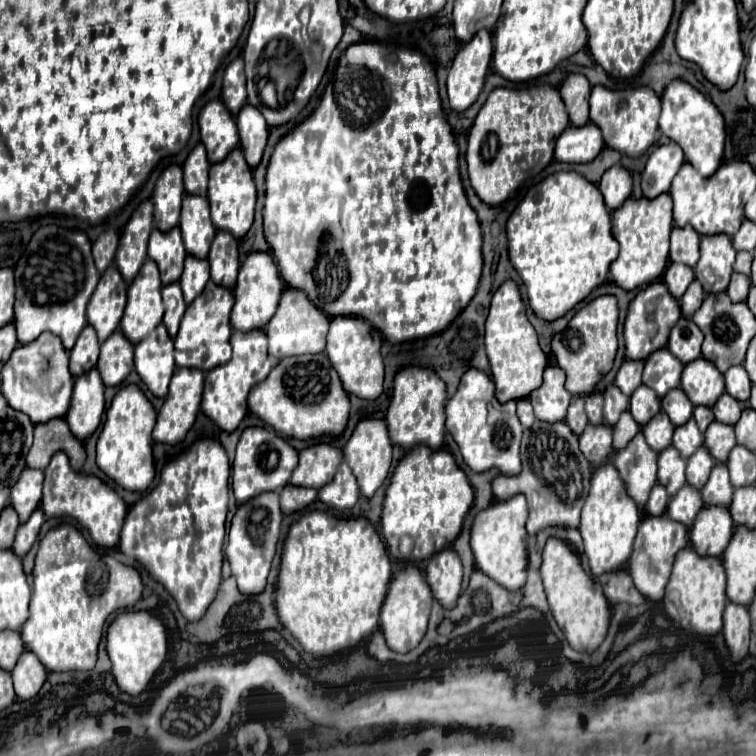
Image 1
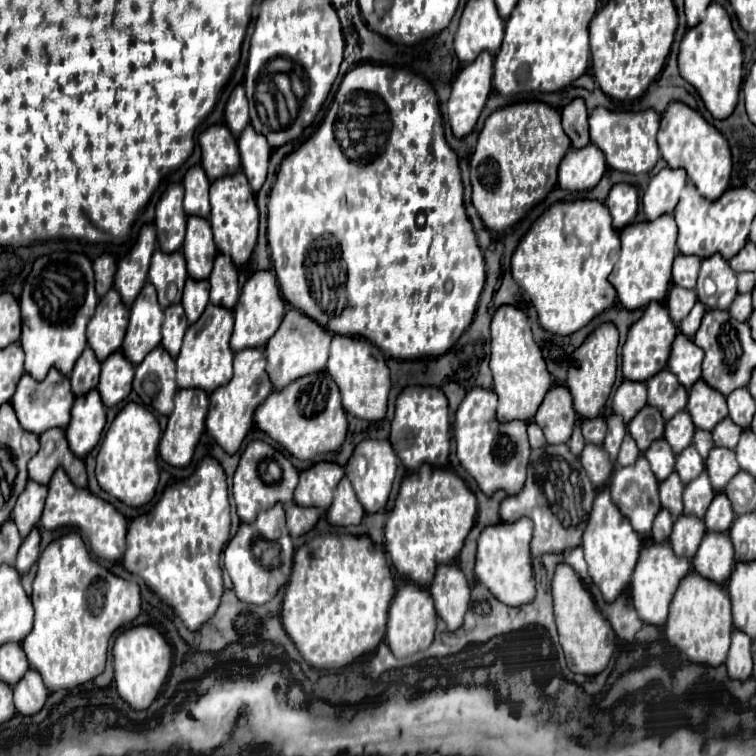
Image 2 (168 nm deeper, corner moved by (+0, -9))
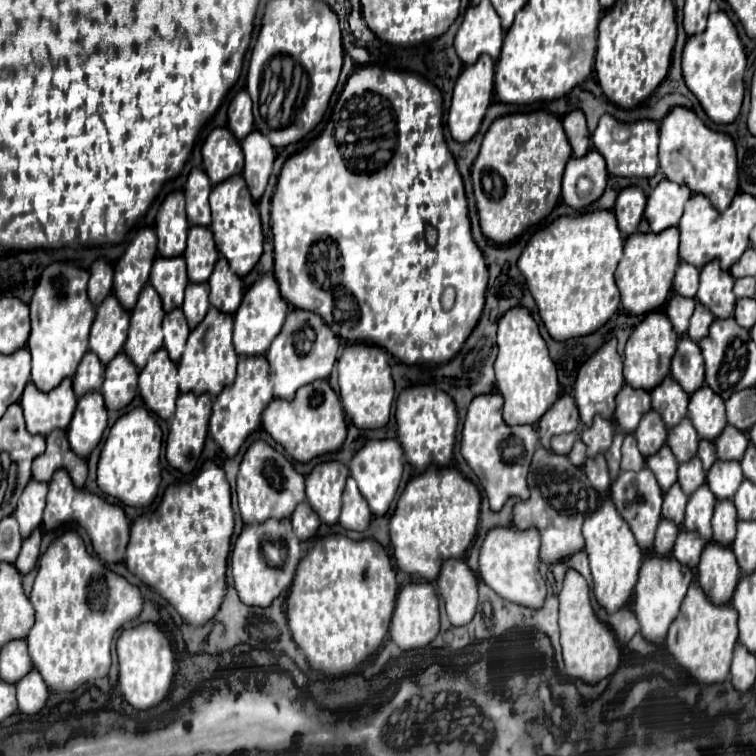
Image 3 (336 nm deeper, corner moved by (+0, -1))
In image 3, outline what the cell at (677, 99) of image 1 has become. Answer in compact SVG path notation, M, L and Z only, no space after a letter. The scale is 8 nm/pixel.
M674 107L662 119L658 159L662 173L670 181L686 185L692 193L706 195L714 209L718 209L720 213L728 209L734 195L738 193L738 161L734 141L724 133L708 129L690 109Z

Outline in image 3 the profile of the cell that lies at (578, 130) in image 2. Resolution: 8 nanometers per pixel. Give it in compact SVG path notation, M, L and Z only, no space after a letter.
M572 111L562 119L568 143L574 151L574 157L584 157L590 151L590 133L586 127L586 117L582 111Z

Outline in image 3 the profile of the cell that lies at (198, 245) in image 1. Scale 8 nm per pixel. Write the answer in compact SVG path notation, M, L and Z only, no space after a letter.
M190 227L184 259L188 265L188 279L192 283L204 283L210 277L218 259L218 251L210 229Z

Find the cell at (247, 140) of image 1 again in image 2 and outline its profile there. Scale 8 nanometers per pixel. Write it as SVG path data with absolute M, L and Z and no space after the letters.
M248 125L238 137L238 147L240 147L240 159L242 159L244 175L248 177L252 191L258 191L264 185L264 179L268 173L270 145L266 143L264 135L256 133L254 127Z

